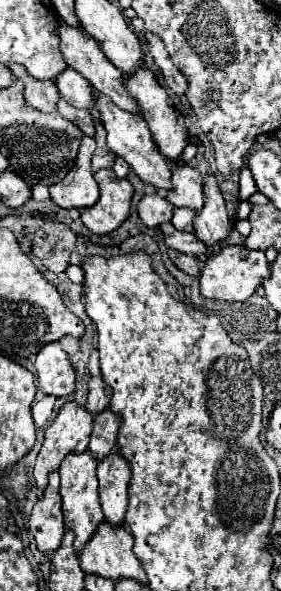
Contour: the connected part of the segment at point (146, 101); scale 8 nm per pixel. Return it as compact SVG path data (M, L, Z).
M139 68L135 74L125 76L125 90L139 104L141 114L149 124L149 130L153 134L153 140L155 140L159 152L163 156L175 160L183 152L183 148L187 146L187 128L185 128L185 122L181 122L181 114L175 110L175 106L171 106L173 100L169 98L165 88L159 86L159 82L151 70Z

